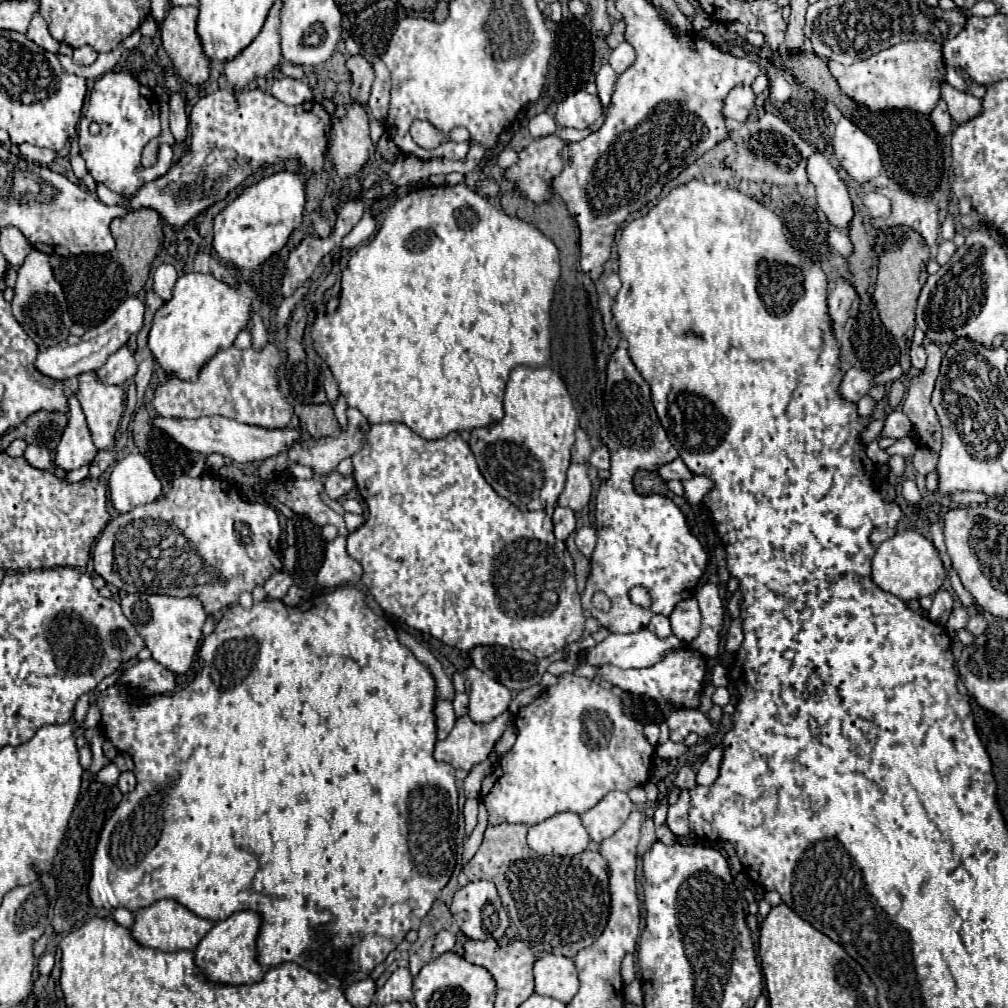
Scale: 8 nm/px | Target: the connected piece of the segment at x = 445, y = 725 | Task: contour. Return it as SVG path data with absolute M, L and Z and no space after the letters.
M437 699L435 715L437 715L437 739L445 741L447 735L451 733L451 729L455 727L455 721L457 721L457 717L453 713L453 705L449 701Z

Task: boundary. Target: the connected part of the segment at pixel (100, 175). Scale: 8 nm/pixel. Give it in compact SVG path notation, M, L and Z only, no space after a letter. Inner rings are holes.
M105 73L95 81L95 87L91 91L89 99L89 109L85 117L81 119L79 127L79 147L81 155L87 163L89 175L97 181L109 187L115 193L121 195L133 195L137 193L145 183L151 183L159 177L163 177L173 159L173 149L169 145L159 145L157 151L157 163L147 169L139 169L139 159L143 147L159 137L161 127L159 127L159 107L157 107L157 97L153 89L147 85L141 85L135 77L129 73ZM97 123L101 127L99 135L89 133L89 125Z

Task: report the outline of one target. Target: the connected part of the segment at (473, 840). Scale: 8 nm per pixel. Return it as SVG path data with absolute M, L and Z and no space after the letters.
M479 803L479 821L477 821L475 831L465 839L462 853L462 867L475 855L475 851L479 849L487 825L489 825L489 821L487 821L487 807L483 803Z

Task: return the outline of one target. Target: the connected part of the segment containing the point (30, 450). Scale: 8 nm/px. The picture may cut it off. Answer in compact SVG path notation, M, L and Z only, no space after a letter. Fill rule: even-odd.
M29 445L23 457L25 457L33 467L37 467L37 469L49 469L49 467L51 467L49 449L43 449L41 445Z

